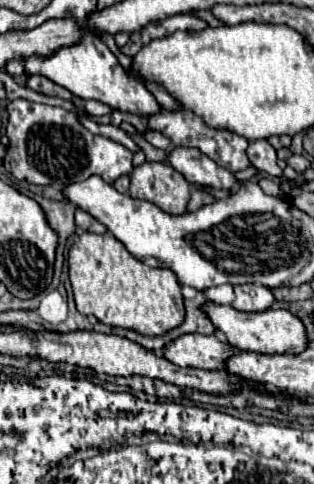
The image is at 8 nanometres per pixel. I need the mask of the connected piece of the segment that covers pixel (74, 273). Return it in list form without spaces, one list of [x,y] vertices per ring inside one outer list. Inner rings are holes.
[[[81,233],[69,251],[69,279],[77,311],[93,315],[105,325],[135,329],[135,333],[159,337],[185,321],[181,285],[169,269],[151,269],[131,257],[111,233]]]

